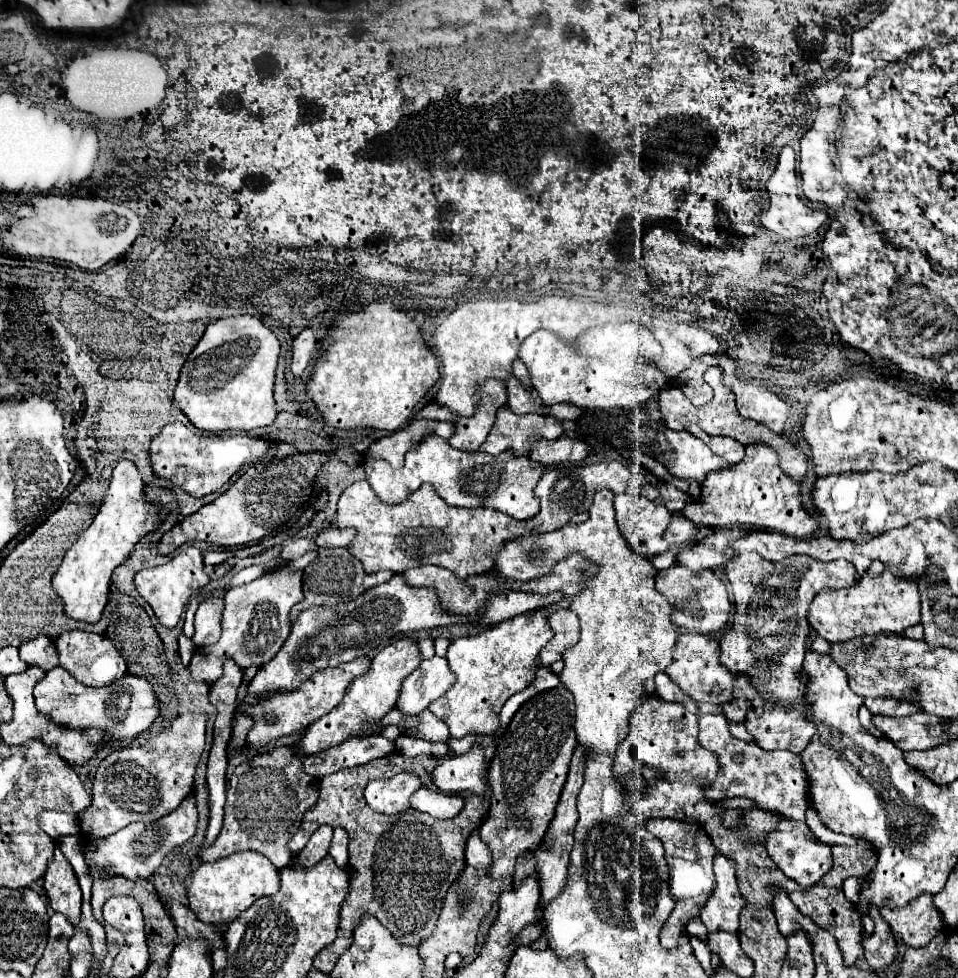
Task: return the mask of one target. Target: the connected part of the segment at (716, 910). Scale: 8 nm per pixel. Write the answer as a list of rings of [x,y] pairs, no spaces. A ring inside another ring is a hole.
[[[717,853],[713,861],[713,871],[717,877],[717,885],[715,893],[711,893],[707,905],[701,909],[701,919],[709,933],[713,931],[737,933],[739,913],[745,905],[745,899],[737,887],[735,861]]]

